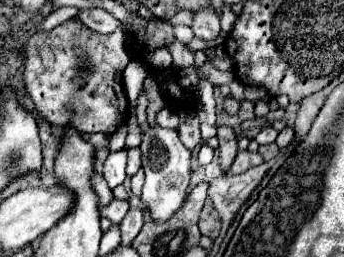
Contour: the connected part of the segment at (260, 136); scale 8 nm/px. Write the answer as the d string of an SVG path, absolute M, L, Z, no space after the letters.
M263 127L257 135L255 135L255 141L259 143L259 145L267 145L267 143L275 143L275 139L277 139L277 131L273 129L273 127Z

